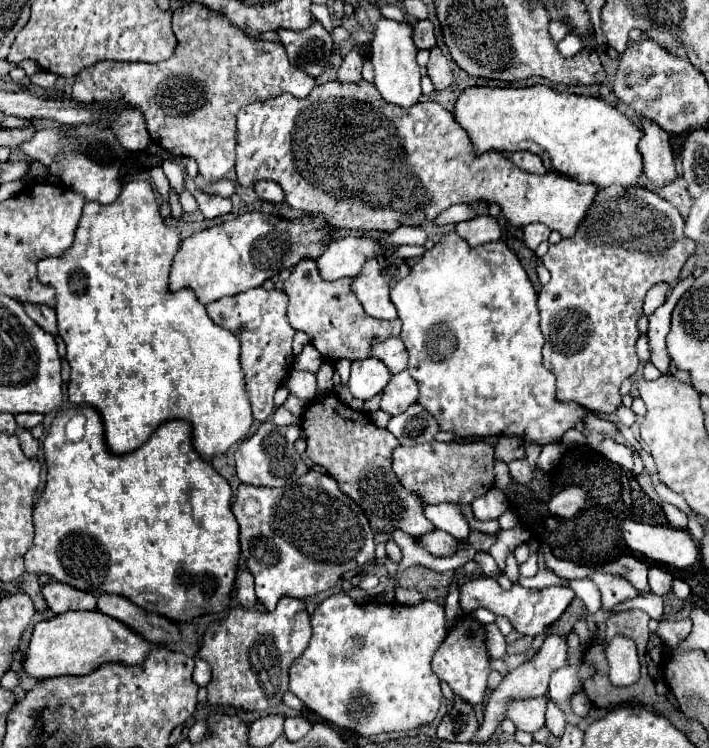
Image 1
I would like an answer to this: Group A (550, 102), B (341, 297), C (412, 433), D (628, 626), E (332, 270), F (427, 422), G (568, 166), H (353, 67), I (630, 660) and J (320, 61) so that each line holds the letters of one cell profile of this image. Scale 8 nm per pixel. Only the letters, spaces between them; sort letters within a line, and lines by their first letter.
A G
B
C F
D
E
H
I
J

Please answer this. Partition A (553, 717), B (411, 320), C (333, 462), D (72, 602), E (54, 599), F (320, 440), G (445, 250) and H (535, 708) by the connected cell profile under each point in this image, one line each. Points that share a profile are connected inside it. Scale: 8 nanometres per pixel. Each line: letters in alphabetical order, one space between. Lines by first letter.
A
B G
C F
D E
H

